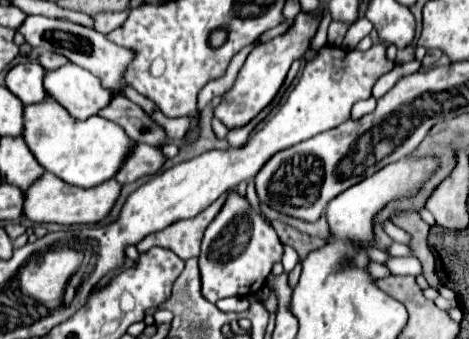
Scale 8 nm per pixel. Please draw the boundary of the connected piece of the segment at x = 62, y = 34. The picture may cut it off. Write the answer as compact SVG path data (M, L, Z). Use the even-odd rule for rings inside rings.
M28 16L24 24L18 28L18 32L26 38L28 44L32 44L38 50L50 50L66 56L72 64L78 64L86 70L90 70L94 76L106 84L112 92L120 94L122 88L122 68L132 60L132 52L128 52L122 46L116 46L110 42L104 34L94 32L92 28L68 22L68 20L56 20L56 18L46 18L46 16Z

